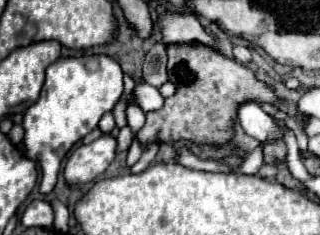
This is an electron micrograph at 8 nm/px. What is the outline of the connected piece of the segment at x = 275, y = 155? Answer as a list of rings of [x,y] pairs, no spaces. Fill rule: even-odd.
[[[275,141],[271,145],[265,145],[267,161],[283,161],[283,155],[287,155],[287,147],[283,141]]]

